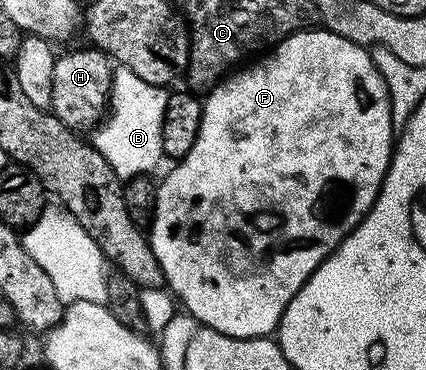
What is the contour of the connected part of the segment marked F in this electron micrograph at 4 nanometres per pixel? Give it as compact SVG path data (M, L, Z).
M305 30L296 32L292 36L288 36L275 45L267 54L261 55L249 68L241 67L241 72L233 71L231 74L225 75L215 88L207 93L206 99L203 101L204 113L202 114L202 126L198 130L198 138L194 142L194 146L190 146L190 154L186 154L183 158L175 161L171 165L172 169L168 172L168 177L164 181L159 181L156 189L156 212L152 216L150 225L150 243L154 258L158 258L158 262L164 271L164 279L169 285L180 284L180 300L184 303L183 311L187 315L196 319L197 325L213 328L227 336L233 336L239 340L255 340L257 338L268 338L279 329L280 320L284 316L284 312L288 309L289 302L298 294L298 290L302 290L304 283L314 274L314 270L320 263L327 258L335 250L338 245L350 235L350 233L359 226L362 219L372 208L372 204L378 198L380 187L384 181L384 175L388 172L388 163L392 161L394 151L394 125L392 115L390 114L388 91L386 84L382 78L382 74L378 74L378 70L372 61L372 53L363 44L355 44L346 38L342 38L338 34L327 30L319 30L320 32L312 32L313 30Z

